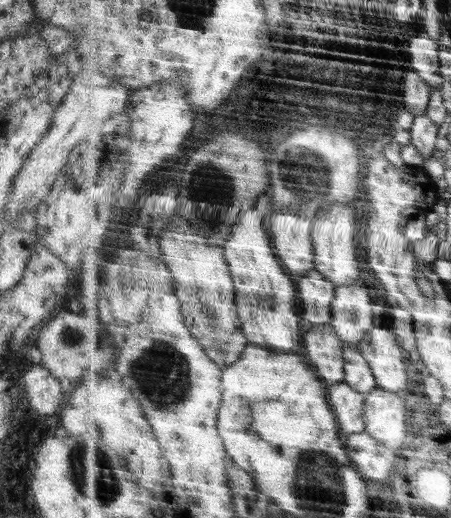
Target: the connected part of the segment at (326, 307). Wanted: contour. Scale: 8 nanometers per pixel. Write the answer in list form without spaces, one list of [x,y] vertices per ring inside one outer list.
[[[318,270],[308,272],[300,281],[300,302],[302,311],[304,311],[304,319],[310,322],[307,323],[308,327],[326,324],[332,320],[332,303],[336,299],[336,289],[338,286],[332,280],[326,279]]]

